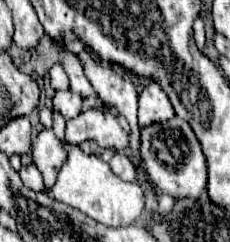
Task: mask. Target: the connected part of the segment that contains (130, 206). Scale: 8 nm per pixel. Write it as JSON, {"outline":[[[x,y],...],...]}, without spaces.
{"outline":[[[66,144],[68,160],[58,172],[58,180],[48,194],[72,208],[84,212],[86,216],[98,220],[104,226],[128,226],[134,224],[144,210],[144,190],[138,182],[120,180],[112,168],[100,156],[86,156],[78,146]]]}

